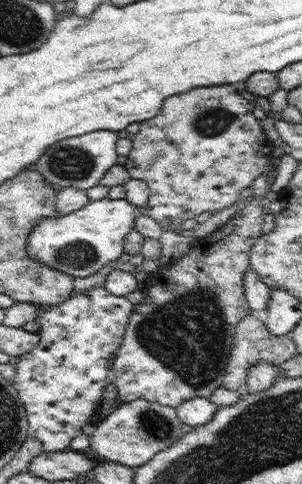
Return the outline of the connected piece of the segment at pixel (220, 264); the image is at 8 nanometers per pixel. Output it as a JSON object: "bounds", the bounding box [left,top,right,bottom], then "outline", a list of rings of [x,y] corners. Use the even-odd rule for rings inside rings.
{"bounds":[112,195,265,408],"outline":[[[252,195],[247,199],[248,205],[239,207],[237,213],[221,228],[196,240],[187,255],[152,273],[149,285],[143,289],[145,299],[134,305],[122,346],[112,361],[115,370],[112,384],[118,390],[119,403],[143,399],[177,408],[196,397],[209,399],[213,392],[222,387],[236,326],[251,311],[244,295],[244,274],[250,267],[250,250],[263,234],[264,214],[259,205],[265,195]]]}

